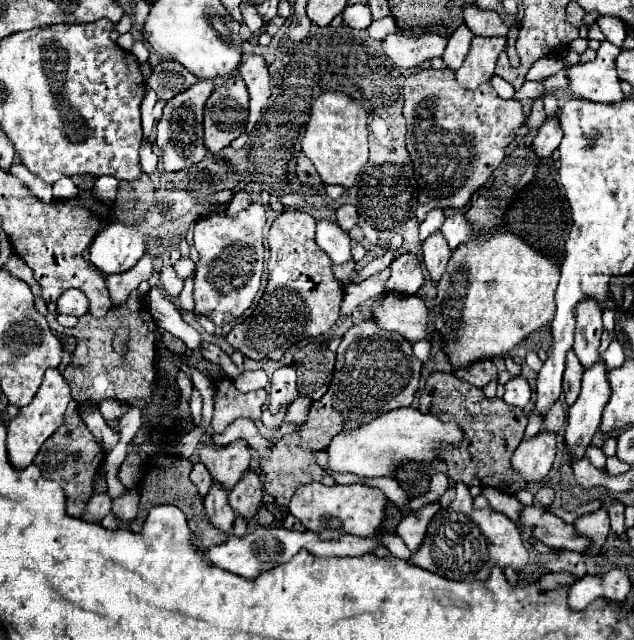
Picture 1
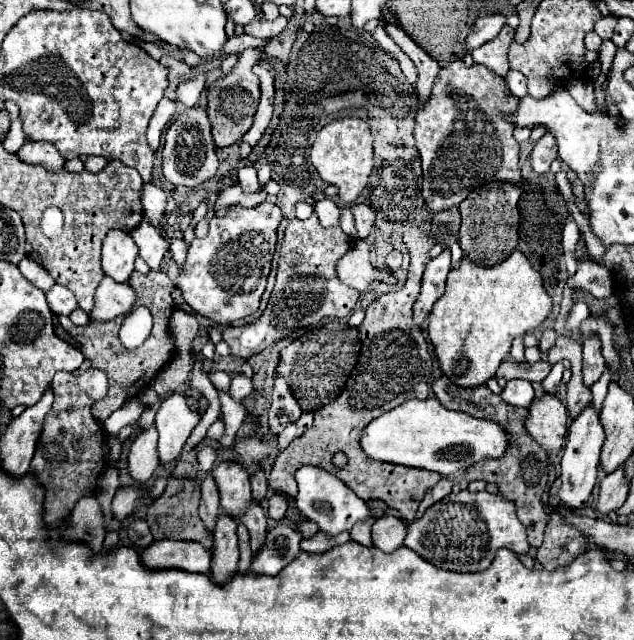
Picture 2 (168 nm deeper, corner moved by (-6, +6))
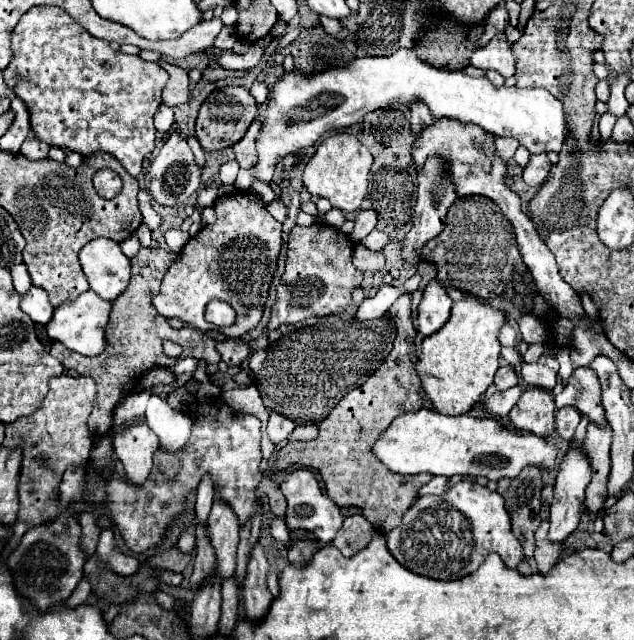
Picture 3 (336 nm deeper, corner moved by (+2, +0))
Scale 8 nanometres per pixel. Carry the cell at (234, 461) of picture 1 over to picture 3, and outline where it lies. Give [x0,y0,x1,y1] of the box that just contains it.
[206,500,238,578]

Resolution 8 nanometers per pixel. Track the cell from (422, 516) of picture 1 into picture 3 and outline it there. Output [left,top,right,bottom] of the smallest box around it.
[420,476,448,496]

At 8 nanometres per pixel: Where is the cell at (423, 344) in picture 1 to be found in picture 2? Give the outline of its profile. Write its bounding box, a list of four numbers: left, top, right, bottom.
[413,248,450,326]

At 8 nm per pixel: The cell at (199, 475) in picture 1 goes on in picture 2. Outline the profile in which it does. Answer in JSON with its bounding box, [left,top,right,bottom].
[200,474,220,530]

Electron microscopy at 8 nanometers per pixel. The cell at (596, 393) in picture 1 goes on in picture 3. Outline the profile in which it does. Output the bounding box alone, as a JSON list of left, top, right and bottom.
[548,448,590,542]

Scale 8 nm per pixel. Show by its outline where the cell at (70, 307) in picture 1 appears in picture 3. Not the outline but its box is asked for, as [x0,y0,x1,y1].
[20,286,54,324]

